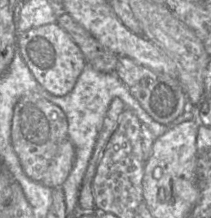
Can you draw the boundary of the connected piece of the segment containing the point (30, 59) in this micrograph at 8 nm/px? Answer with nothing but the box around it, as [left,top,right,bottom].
[17,24,87,96]

